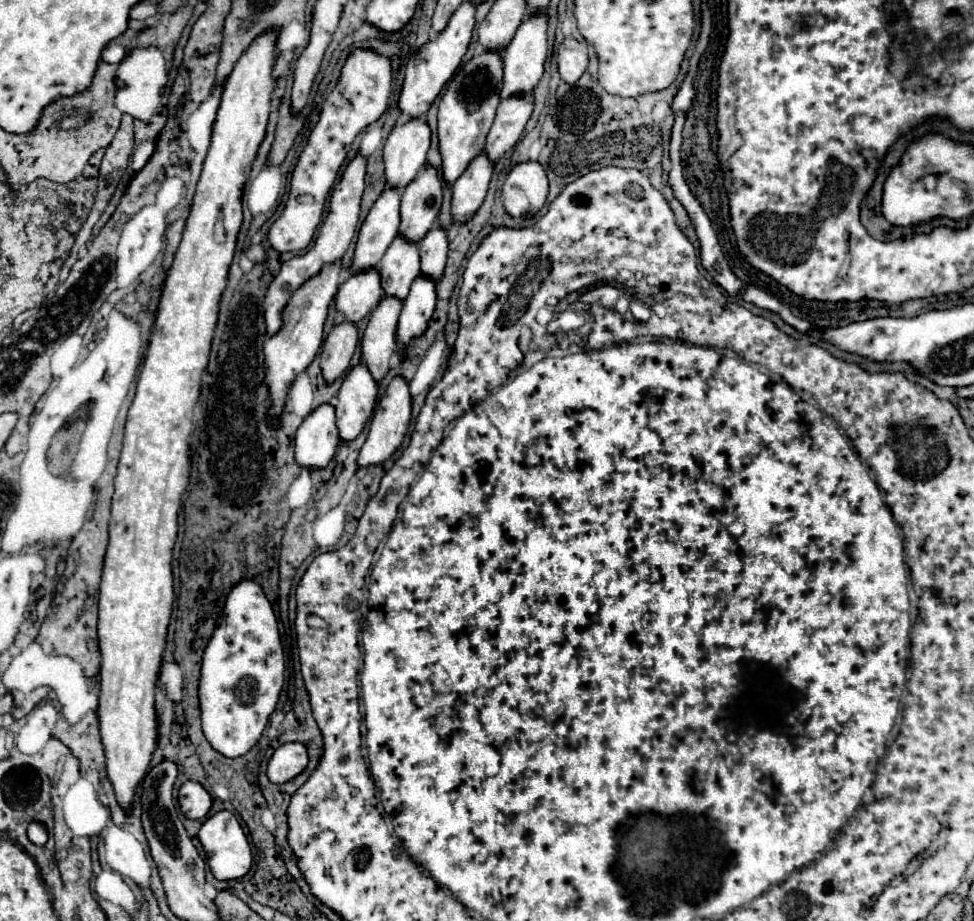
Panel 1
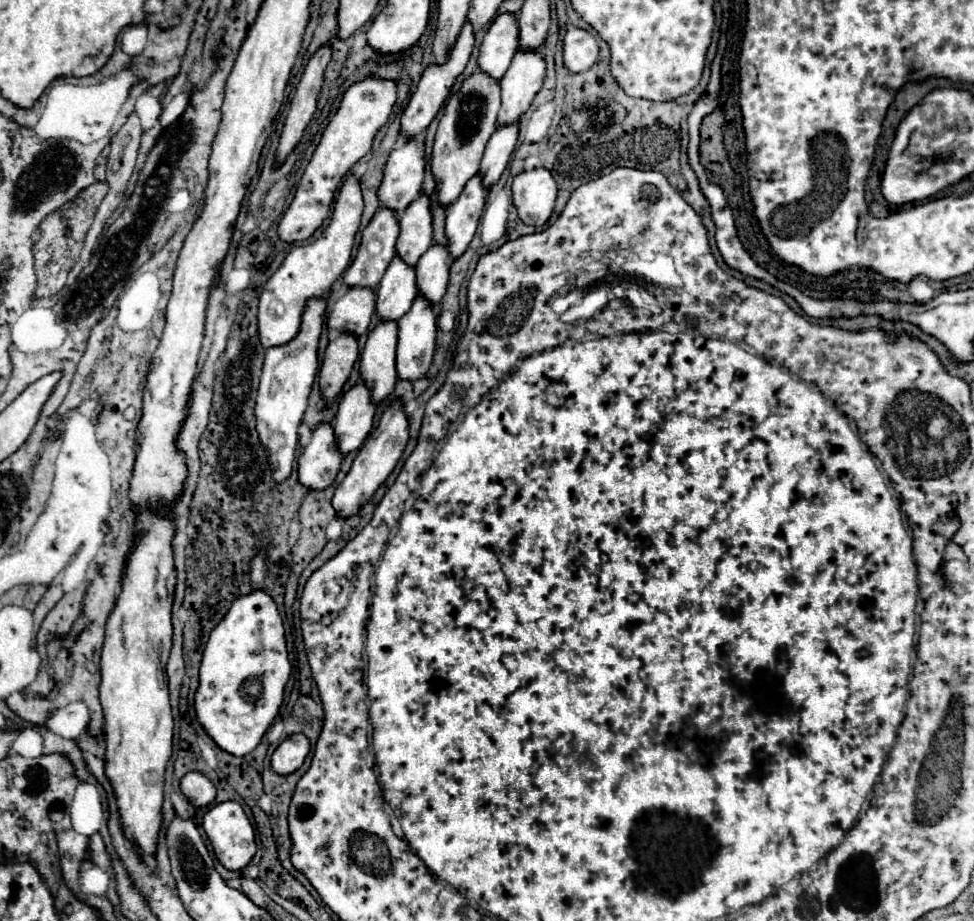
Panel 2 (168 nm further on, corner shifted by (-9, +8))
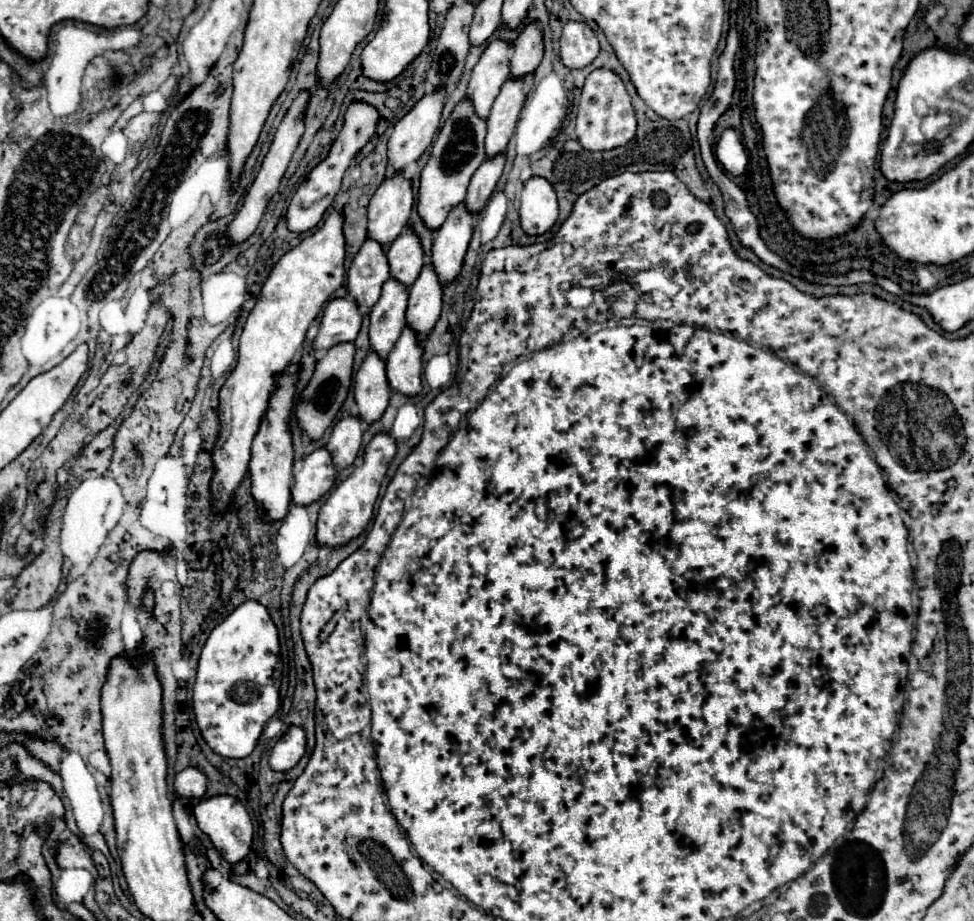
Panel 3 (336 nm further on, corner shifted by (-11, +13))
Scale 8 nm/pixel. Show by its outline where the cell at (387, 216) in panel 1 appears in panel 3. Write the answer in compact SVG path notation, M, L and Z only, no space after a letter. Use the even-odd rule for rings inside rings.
M367 238L347 272L349 294L359 306L373 306L379 300L381 286L387 278L391 278L391 272L385 248L377 240Z

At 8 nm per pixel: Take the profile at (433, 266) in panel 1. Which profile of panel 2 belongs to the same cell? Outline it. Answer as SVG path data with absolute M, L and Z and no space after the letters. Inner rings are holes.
M433 245L417 263L417 289L431 305L437 305L447 289L449 253L441 245Z

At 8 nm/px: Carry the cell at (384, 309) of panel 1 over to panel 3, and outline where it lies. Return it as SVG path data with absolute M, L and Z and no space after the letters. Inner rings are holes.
M371 350L355 374L355 402L359 406L361 420L369 424L381 418L391 398L391 386L385 368L385 360Z

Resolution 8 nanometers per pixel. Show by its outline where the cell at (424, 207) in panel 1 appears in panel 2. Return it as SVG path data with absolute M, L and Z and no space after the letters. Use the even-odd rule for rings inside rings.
M419 195L419 199L399 215L399 237L395 245L397 257L415 267L417 259L433 245L431 237L431 201L425 195Z

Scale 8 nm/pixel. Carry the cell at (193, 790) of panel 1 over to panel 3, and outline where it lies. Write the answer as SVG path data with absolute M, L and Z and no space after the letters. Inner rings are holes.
M185 768L175 776L175 790L185 798L203 798L207 790L207 776L199 768Z

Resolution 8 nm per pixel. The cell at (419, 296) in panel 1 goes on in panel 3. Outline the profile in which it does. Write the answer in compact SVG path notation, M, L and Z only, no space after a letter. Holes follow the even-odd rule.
M405 326L387 358L387 380L395 392L415 396L421 392L425 348L419 344L419 334Z

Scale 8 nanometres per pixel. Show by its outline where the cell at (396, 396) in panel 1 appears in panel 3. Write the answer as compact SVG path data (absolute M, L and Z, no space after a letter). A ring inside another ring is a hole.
M375 434L373 440L365 446L363 452L363 464L357 466L349 478L345 478L325 500L325 504L319 510L319 522L317 522L317 540L319 544L327 544L327 546L341 546L345 542L349 542L351 538L359 536L365 526L369 524L371 516L373 516L373 506L375 500L379 496L379 488L381 482L385 478L385 472L393 460L397 452L397 440L387 434Z

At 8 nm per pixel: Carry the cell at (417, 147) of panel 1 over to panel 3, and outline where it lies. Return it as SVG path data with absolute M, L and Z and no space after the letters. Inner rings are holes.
M401 170L391 172L375 190L371 204L369 204L369 238L375 238L377 242L381 242L385 248L389 248L389 244L403 232L403 228L407 226L409 214L413 208L413 182L409 178L403 176Z

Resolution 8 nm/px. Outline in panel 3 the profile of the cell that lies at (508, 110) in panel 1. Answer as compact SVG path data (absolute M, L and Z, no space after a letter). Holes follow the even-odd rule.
M503 152L493 156L493 158L487 158L483 162L483 166L479 166L475 176L471 178L471 186L469 186L467 198L465 198L465 204L471 212L483 210L483 206L487 204L499 176L503 172L503 166L505 166L505 154Z

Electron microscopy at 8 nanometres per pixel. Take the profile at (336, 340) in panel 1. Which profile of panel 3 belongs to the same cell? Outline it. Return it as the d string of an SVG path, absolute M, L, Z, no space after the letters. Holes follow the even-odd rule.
M341 342L341 344L335 344L333 348L329 348L327 354L317 362L315 374L313 374L311 382L301 392L303 402L295 408L295 414L297 414L301 430L311 440L319 440L323 436L323 432L333 424L333 420L335 420L341 404L345 402L349 386L351 386L353 356L355 356L355 344L353 342Z

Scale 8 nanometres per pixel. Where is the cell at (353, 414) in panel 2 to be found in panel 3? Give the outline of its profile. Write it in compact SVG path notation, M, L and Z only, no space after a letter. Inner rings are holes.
M343 416L331 432L331 438L327 442L327 450L331 452L333 464L337 468L345 468L353 464L357 458L357 452L361 448L363 438L363 422L359 416Z

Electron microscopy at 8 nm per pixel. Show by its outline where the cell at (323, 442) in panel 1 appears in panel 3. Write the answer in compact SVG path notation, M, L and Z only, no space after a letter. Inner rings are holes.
M317 448L309 456L305 456L305 464L299 474L295 474L291 496L295 504L311 504L317 502L323 494L327 494L335 484L337 468L333 466L331 454L327 448Z

